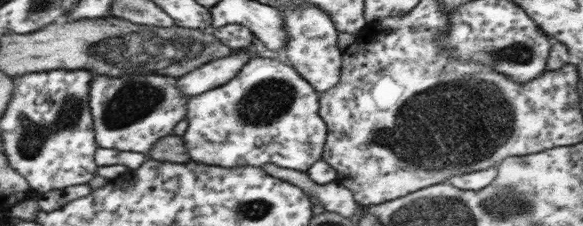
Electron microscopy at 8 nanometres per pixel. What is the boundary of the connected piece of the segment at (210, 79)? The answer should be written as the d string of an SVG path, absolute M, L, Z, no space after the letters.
M248 49L233 51L232 54L218 58L182 75L176 79L177 86L188 97L197 96L208 90L228 83L238 75L238 71L250 61Z

